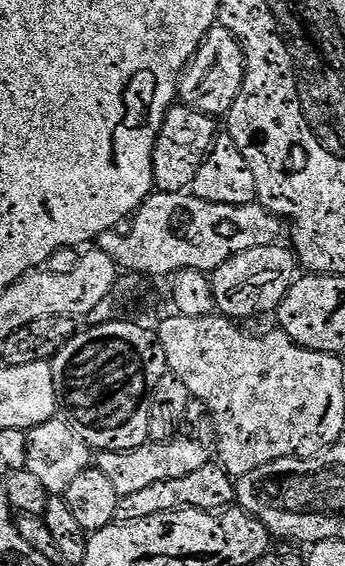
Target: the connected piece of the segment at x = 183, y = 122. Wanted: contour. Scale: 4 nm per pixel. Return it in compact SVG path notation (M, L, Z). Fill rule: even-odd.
M178 103L169 109L162 124L162 130L154 144L153 175L155 188L166 194L183 194L194 182L206 157L209 156L216 138L215 118L187 109Z

